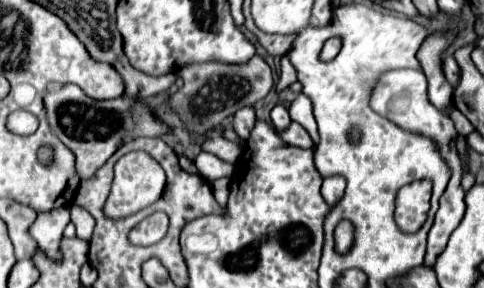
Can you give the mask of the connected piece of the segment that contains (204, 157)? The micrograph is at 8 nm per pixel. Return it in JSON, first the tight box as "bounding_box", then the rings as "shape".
{"bounding_box":[194,151,234,182],"shape":[[[206,151],[200,152],[194,163],[200,175],[203,175],[210,182],[219,178],[230,178],[234,174],[234,164],[224,162]]]}

